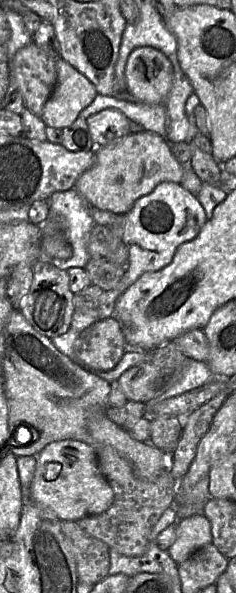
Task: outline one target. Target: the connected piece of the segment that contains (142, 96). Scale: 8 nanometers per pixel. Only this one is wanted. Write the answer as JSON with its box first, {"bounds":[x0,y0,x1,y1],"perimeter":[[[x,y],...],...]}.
{"bounds":[126,47,173,104],"perimeter":[[[138,47],[126,63],[126,89],[139,102],[163,104],[171,89],[173,75],[173,66],[166,55],[153,47]]]}

